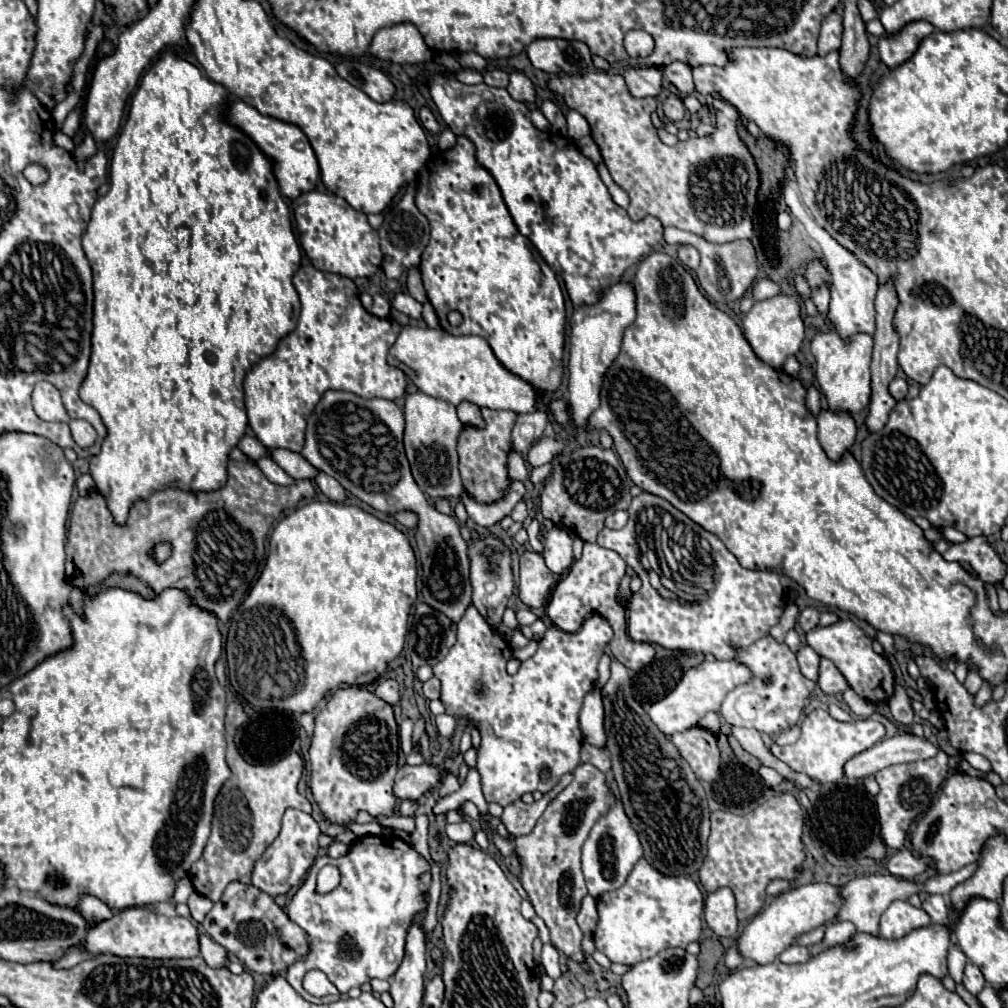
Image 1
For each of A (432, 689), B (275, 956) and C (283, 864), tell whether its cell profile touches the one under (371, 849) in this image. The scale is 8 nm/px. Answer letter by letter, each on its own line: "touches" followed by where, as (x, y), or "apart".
A: apart
B: touches (307, 935)
C: touches (307, 870)

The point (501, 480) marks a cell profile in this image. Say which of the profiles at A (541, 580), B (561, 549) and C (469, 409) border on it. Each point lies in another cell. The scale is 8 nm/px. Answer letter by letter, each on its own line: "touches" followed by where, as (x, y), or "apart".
A: apart
B: apart
C: touches (481, 417)

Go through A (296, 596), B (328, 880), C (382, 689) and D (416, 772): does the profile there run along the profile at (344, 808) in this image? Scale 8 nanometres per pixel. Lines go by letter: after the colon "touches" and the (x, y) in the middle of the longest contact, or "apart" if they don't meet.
A: touches (325, 699)
B: apart
C: touches (382, 699)
D: touches (393, 783)

